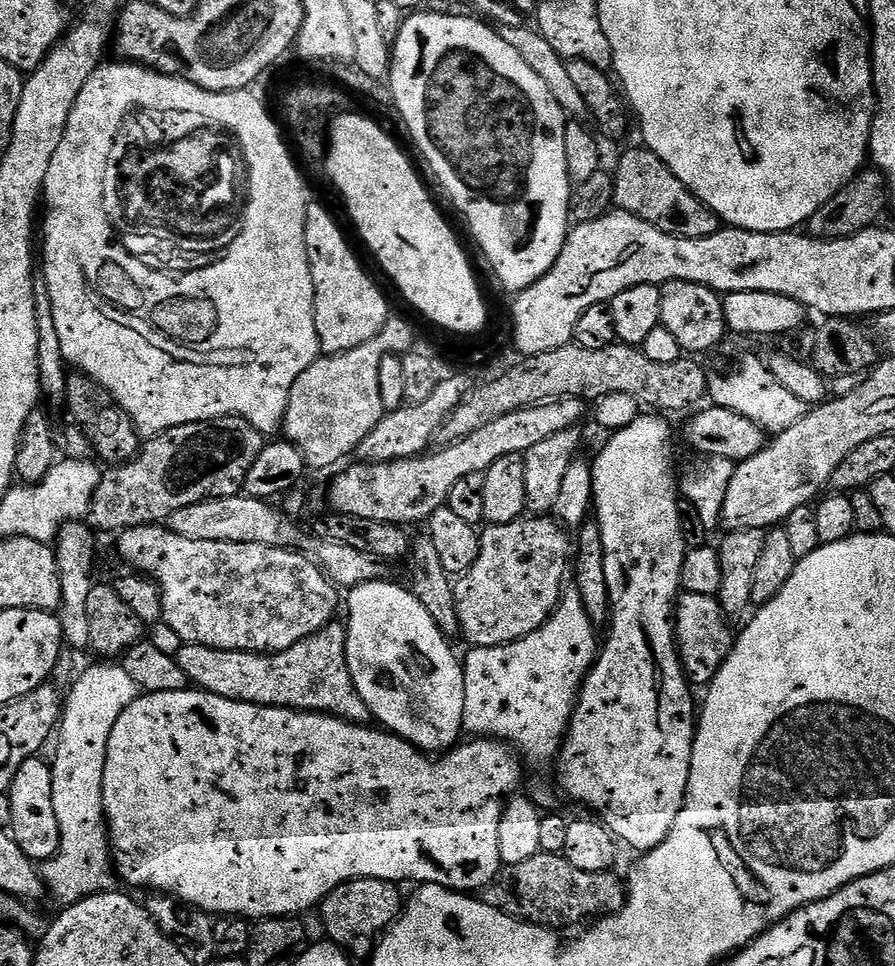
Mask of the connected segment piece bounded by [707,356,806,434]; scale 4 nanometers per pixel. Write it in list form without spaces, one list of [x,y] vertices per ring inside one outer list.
[[[744,356],[740,365],[729,376],[713,375],[708,382],[707,395],[712,396],[711,403],[718,408],[729,408],[746,418],[750,418],[764,429],[765,433],[775,434],[785,432],[794,422],[804,417],[806,405],[802,398],[794,398],[790,390],[784,389],[782,382],[774,378],[774,374],[768,369],[767,363],[756,356]]]

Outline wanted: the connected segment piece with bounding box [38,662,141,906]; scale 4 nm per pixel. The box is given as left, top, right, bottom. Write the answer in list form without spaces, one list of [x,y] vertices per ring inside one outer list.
[[[96,662],[67,689],[58,725],[56,757],[51,757],[54,782],[54,818],[58,818],[60,845],[58,850],[39,865],[45,889],[60,906],[77,904],[99,892],[117,887],[108,822],[104,815],[102,774],[106,770],[106,746],[114,722],[122,718],[122,710],[141,695],[140,687],[116,662]]]

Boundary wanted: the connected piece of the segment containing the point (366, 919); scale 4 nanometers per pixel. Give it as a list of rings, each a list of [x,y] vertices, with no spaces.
[[[351,880],[334,889],[318,909],[328,931],[328,940],[351,950],[356,944],[356,936],[375,937],[395,924],[402,911],[402,896],[400,900],[400,892],[396,888],[399,887],[391,880]]]

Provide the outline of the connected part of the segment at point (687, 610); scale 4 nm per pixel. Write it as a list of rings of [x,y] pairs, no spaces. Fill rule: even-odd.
[[[681,591],[676,597],[676,647],[680,649],[680,664],[684,667],[684,675],[693,685],[707,686],[718,674],[718,670],[732,653],[734,631],[729,617],[720,609],[717,597],[706,594],[690,594]]]

